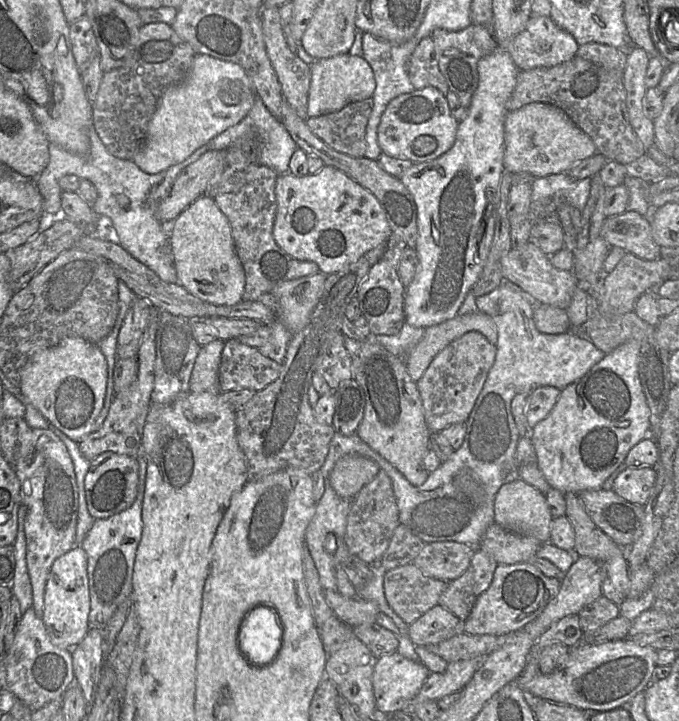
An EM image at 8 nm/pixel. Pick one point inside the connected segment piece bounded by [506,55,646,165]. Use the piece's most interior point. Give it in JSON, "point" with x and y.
{"point":[593,97]}

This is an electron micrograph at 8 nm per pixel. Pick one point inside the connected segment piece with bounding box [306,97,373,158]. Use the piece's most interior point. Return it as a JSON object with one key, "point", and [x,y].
{"point":[345,130]}

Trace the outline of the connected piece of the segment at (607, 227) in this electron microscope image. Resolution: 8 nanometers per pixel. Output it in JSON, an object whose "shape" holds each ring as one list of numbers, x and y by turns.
{"shape":[[626,211,606,218,601,235,610,247,623,248,644,260,656,260,661,247,652,238,649,220,637,212]]}

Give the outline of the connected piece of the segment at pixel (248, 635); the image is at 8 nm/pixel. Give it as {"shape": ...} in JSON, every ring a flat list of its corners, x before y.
{"shape":[[269,606,253,607,244,617,238,632,241,653,250,662,270,662,281,643,281,622]]}

